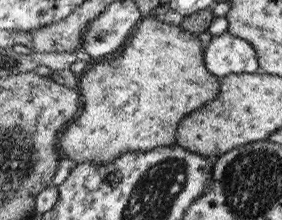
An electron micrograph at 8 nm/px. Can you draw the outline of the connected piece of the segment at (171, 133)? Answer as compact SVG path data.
M154 16L153 18L142 18L134 29L134 32L130 35L130 38L124 45L123 51L117 55L117 57L111 58L107 61L102 61L96 63L90 63L88 68L83 71L83 73L78 76L77 88L81 92L81 97L84 98L84 108L81 109L80 116L77 117L77 121L73 121L65 133L61 134L60 147L61 154L63 158L69 158L73 162L72 168L75 168L79 164L85 164L87 162L97 162L97 164L111 164L117 157L125 153L141 151L149 152L156 148L161 148L161 146L171 145L176 143L177 136L177 123L191 111L203 107L207 101L215 100L215 97L219 95L220 91L220 80L213 74L211 70L207 68L205 64L205 53L201 46L201 41L199 40L197 34L189 33L188 30L181 29L180 26L175 26L173 24L164 24L162 21L157 20Z

